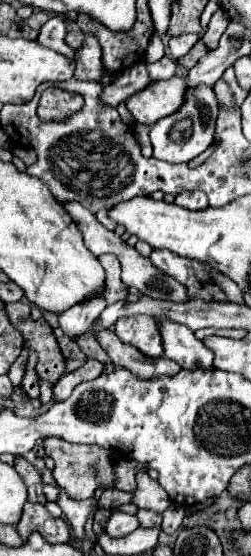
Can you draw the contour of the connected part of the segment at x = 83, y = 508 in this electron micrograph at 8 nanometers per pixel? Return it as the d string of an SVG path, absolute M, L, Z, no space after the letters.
M59 488L59 502L57 502L65 514L65 518L69 520L69 526L73 530L73 534L77 538L83 536L83 526L87 522L87 516L93 508L93 500L83 500L83 502L77 502L77 500L71 500L61 488Z

